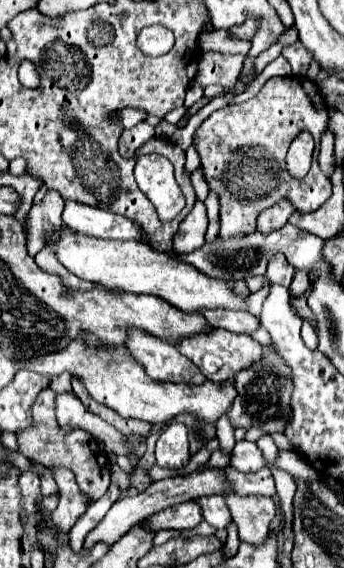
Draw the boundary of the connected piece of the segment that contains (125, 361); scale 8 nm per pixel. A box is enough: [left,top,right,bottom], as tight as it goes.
[23,336,237,424]

